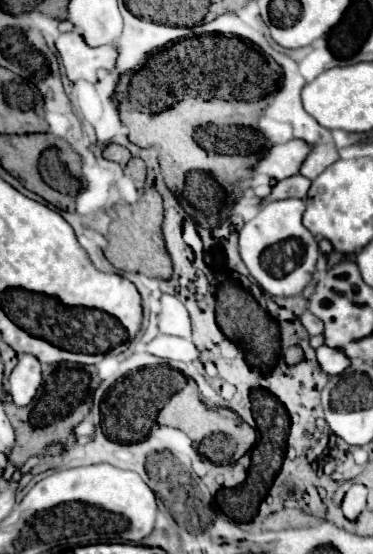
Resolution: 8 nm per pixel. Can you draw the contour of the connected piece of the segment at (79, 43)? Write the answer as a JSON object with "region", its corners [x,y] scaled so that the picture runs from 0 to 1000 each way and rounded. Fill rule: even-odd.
{"region":[[[177,58],[150,72],[150,87],[161,94],[166,116],[177,123],[182,141],[257,148],[263,126],[306,126],[316,108],[316,90],[306,79],[284,83],[231,83],[231,72],[209,58]]]}

